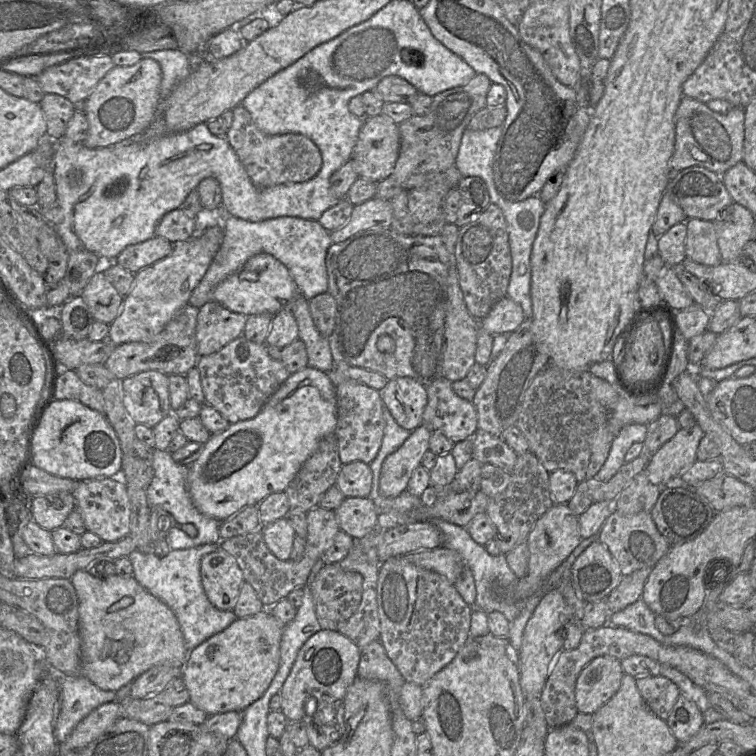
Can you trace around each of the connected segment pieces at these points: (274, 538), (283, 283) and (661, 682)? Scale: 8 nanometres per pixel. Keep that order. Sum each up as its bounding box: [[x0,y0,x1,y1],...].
[[261,517,296,560],[211,253,301,316],[636,675,681,721]]

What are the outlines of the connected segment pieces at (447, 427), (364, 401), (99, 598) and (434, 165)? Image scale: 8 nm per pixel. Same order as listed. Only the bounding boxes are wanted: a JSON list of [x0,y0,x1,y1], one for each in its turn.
[[422,377,478,442],[335,381,385,464],[70,570,286,716],[390,73,492,192]]

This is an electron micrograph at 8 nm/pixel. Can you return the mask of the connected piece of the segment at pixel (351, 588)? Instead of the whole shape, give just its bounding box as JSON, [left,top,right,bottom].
[306,563,363,631]

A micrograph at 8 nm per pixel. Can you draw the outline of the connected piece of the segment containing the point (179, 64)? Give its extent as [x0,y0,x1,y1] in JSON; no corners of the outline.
[140,49,190,101]

